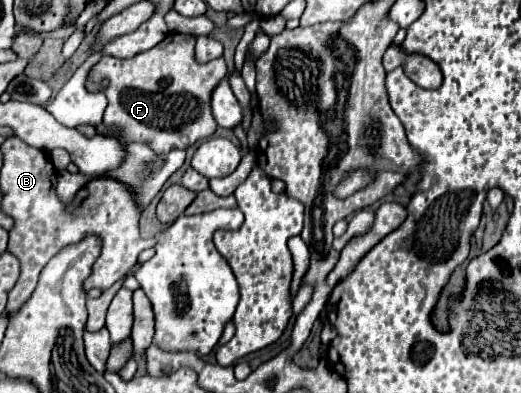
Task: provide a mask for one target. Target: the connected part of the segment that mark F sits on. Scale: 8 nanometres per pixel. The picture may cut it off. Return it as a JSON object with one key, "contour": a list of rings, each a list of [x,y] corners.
{"contour":[[[168,33],[156,47],[130,59],[102,55],[90,69],[88,81],[108,81],[104,87],[108,107],[102,123],[106,127],[116,127],[126,141],[146,143],[152,151],[162,155],[172,149],[186,149],[200,139],[208,139],[216,131],[216,121],[210,111],[210,93],[224,75],[224,59],[204,65],[196,63],[194,36]]]}

